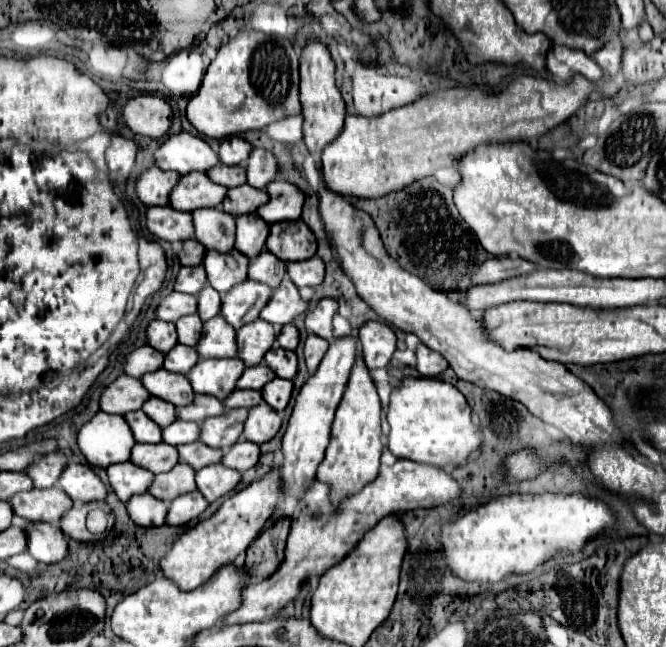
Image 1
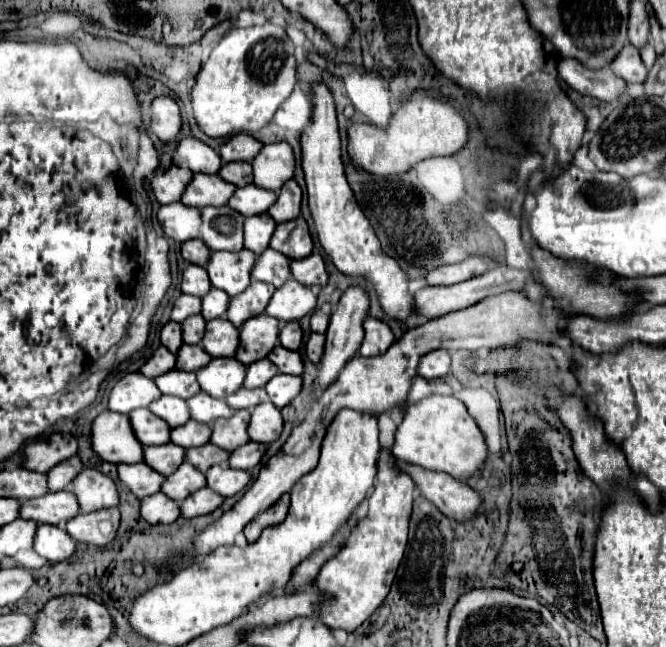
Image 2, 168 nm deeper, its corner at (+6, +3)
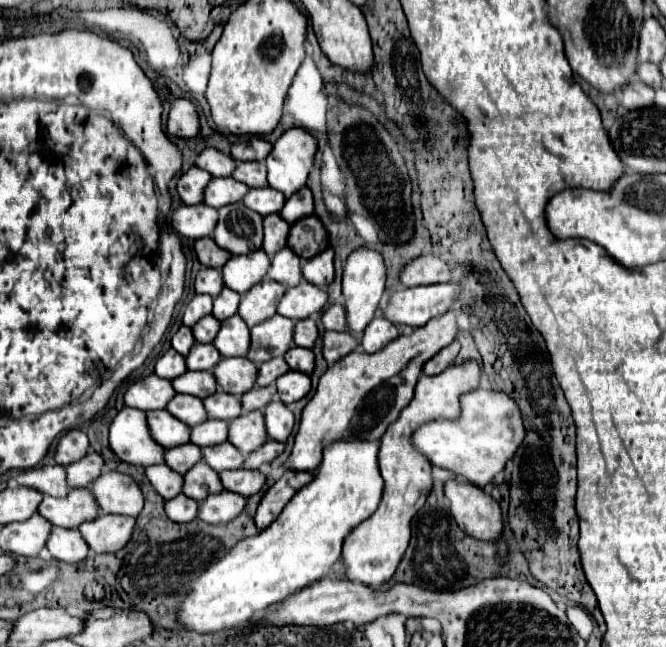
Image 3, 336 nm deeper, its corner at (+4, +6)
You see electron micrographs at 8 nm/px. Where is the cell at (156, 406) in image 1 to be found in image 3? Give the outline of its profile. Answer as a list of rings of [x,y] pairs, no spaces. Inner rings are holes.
[[[175,394],[173,400],[167,404],[167,412],[173,414],[175,418],[179,418],[187,426],[201,424],[207,420],[201,398],[189,396],[189,394]]]

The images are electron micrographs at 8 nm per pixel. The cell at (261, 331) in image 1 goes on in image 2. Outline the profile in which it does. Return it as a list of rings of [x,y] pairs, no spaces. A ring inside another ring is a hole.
[[[255,315],[241,325],[241,345],[235,355],[243,365],[265,359],[279,343],[279,321],[269,315]]]

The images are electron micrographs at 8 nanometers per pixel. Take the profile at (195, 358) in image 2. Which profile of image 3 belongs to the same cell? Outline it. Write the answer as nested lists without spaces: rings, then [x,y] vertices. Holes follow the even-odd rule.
[[[193,344],[187,354],[187,370],[213,370],[221,354],[213,344]]]

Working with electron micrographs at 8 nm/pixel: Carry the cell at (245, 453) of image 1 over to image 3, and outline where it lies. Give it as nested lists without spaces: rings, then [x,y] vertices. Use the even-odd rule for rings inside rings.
[[[267,440],[261,448],[253,450],[251,454],[245,456],[245,462],[243,462],[243,468],[259,468],[261,464],[265,462],[271,462],[273,458],[277,458],[281,452],[285,450],[285,444],[283,442],[273,442],[273,440]]]

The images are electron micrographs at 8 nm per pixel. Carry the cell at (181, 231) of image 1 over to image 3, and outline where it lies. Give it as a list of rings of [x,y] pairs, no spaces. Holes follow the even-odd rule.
[[[181,204],[177,210],[173,210],[173,228],[185,238],[197,240],[211,236],[215,224],[217,224],[217,210],[211,206]]]

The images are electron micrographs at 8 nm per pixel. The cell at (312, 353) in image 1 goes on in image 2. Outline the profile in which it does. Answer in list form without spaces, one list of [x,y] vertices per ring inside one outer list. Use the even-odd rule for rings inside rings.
[[[311,333],[309,343],[307,343],[307,357],[317,365],[319,359],[323,357],[323,347],[325,347],[325,335],[321,333]]]

